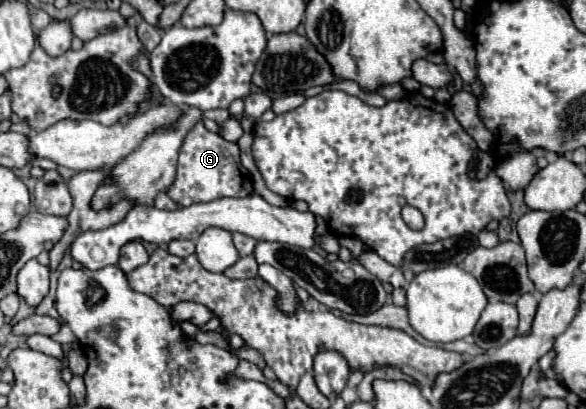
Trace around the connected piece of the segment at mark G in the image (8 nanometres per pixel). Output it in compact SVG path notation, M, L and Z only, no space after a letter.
M198 123L198 127L194 127L184 139L176 179L166 189L166 195L180 207L188 207L198 201L216 201L222 197L246 197L252 193L252 183L240 167L238 145L222 139L218 133L210 133L202 123Z

